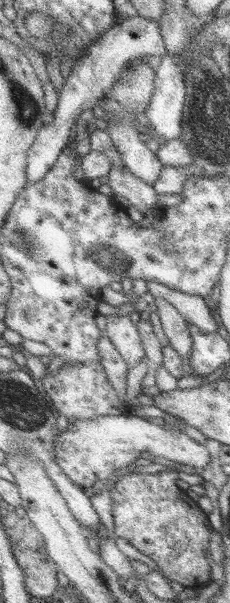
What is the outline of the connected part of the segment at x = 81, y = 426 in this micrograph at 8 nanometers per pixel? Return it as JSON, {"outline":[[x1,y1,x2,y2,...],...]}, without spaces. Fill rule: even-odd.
{"outline":[[130,414,99,416,68,424,63,432,53,438,53,458,72,484,83,490,91,488,96,480,105,480,117,468,132,465,140,452,161,456,174,463,192,466,200,472,209,462,209,454,203,444,197,444,182,432,173,433,159,426,157,421,137,418]]}

